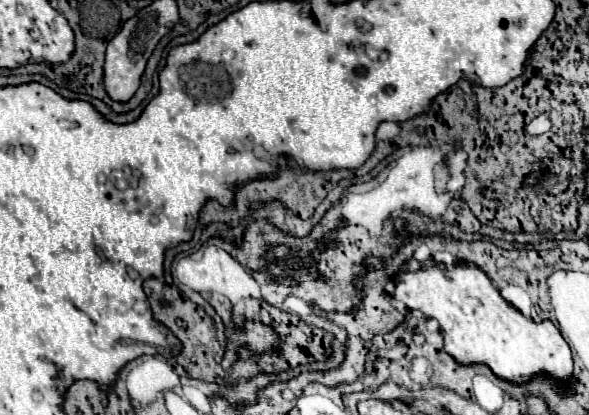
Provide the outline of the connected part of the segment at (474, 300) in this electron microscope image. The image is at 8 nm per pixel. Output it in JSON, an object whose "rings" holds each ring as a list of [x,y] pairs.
{"rings":[[[434,264],[430,270],[402,272],[396,278],[394,298],[404,302],[410,310],[420,310],[428,318],[436,318],[442,326],[444,350],[462,366],[484,364],[494,372],[494,376],[506,382],[514,382],[514,384],[528,384],[536,376],[550,376],[552,380],[564,386],[570,384],[572,354],[560,330],[550,320],[536,324],[532,318],[526,318],[524,314],[520,314],[514,306],[510,306],[500,296],[500,292],[494,288],[490,278],[482,274],[482,270],[478,270],[476,266],[458,264],[454,268],[446,268],[444,264]]]}

